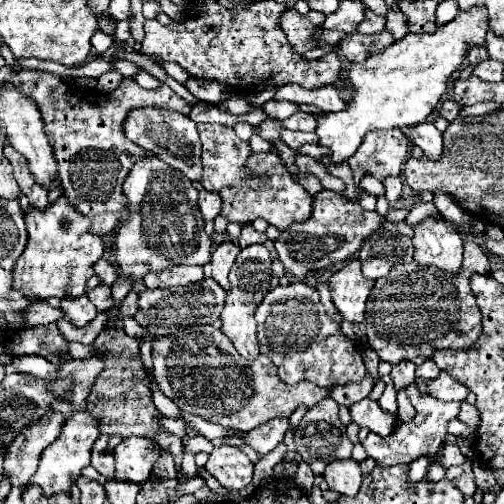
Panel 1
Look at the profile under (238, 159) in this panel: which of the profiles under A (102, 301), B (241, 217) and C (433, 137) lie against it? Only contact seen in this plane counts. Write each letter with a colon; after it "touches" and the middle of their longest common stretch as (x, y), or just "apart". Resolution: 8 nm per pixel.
A: apart
B: touches (234, 187)
C: apart

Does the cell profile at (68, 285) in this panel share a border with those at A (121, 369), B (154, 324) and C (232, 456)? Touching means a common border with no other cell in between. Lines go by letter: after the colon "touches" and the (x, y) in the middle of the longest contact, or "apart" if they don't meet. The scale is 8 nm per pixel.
A: apart
B: apart
C: apart

